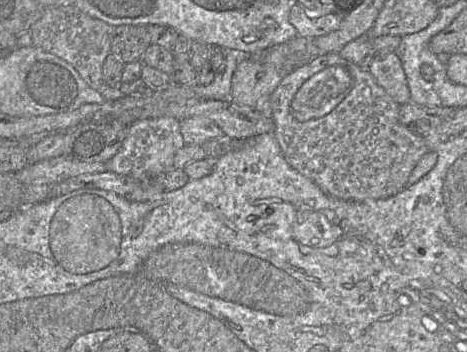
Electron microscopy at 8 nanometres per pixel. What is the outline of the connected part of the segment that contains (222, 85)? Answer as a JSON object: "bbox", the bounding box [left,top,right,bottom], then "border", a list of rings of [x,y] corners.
{"bbox":[195,51,247,102],"border":[[[231,51],[226,52],[225,63],[219,70],[214,80],[209,85],[200,85],[195,88],[195,93],[201,99],[213,99],[230,102],[232,78],[241,57],[247,55],[237,54]]]}

